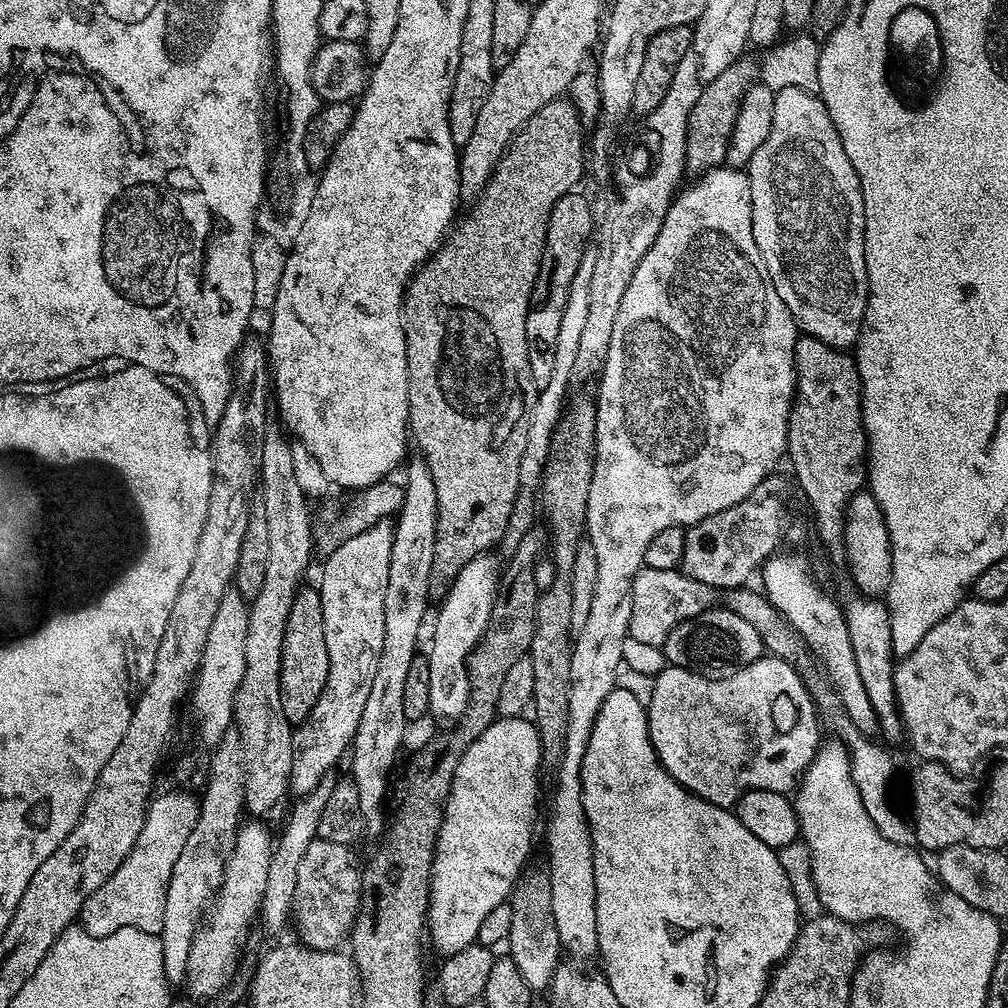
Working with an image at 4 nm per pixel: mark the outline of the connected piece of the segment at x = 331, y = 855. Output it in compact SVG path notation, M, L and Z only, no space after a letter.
M317 839L314 842L310 842L310 846L306 850L305 856L302 857L301 864L298 865L298 886L296 887L296 898L294 901L294 924L297 924L300 927L300 936L299 939L303 941L305 945L308 946L327 946L329 949L336 950L341 947L340 944L345 943L346 937L351 933L352 924L356 921L356 916L360 913L360 873L361 869L356 868L356 860L352 857L353 849L347 844L339 844L338 842L326 842L322 839Z

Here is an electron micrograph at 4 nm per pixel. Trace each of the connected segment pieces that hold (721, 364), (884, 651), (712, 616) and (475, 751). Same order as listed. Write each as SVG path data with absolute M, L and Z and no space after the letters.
M721 166L697 175L692 185L681 187L673 202L668 207L666 218L662 222L662 230L658 238L654 238L654 246L646 250L642 262L638 262L638 270L634 270L634 278L630 278L630 286L626 286L626 294L622 294L622 306L618 306L618 319L614 321L614 334L610 334L608 357L602 365L600 378L600 397L595 397L596 406L596 461L594 474L590 482L590 498L586 502L586 540L594 546L594 555L598 557L598 579L594 585L594 598L591 599L590 614L580 632L575 633L570 658L570 722L566 728L566 746L556 772L556 789L552 792L552 801L548 804L548 829L544 836L548 839L548 865L546 871L550 880L550 906L554 906L554 926L558 926L558 938L563 951L568 952L573 961L588 962L599 953L598 922L596 921L596 887L594 886L594 846L592 831L584 813L584 791L580 785L580 771L584 755L590 742L590 734L594 730L594 722L598 718L598 710L602 710L602 702L616 686L618 666L624 663L624 643L629 636L630 606L634 594L634 578L645 567L644 555L646 546L654 542L654 538L667 528L683 528L702 522L702 518L710 518L710 514L718 514L718 510L730 510L758 482L777 471L776 468L785 459L788 451L788 423L792 413L792 400L796 397L796 363L794 350L798 339L798 325L790 310L778 298L778 290L774 290L774 282L766 270L766 262L762 262L762 254L758 250L758 242L754 242L752 229L752 203L750 202L750 182L747 171Z
M856 598L843 605L844 621L850 634L850 646L854 646L854 662L858 662L858 675L866 686L866 694L870 697L870 706L874 706L874 714L880 723L879 735L888 740L901 739L902 717L896 702L894 690L894 674L897 661L892 655L892 639L890 638L890 614L888 605L880 598Z
M713 606L702 614L674 626L662 647L664 659L671 667L693 670L704 666L700 664L743 666L765 655L764 643L758 630L754 630L754 626L746 622L746 618L734 614L734 610L727 606Z
M500 716L460 756L458 766L454 770L454 778L450 786L448 801L444 804L444 817L440 833L436 839L436 850L432 854L432 882L428 894L428 914L426 917L426 932L432 936L432 944L440 951L440 954L451 954L462 950L466 946L476 943L476 935L482 926L482 918L494 910L494 906L505 903L512 895L512 889L516 887L517 880L525 871L524 863L528 860L528 851L532 848L532 827L536 824L536 791L540 788L540 735L535 723L524 716Z

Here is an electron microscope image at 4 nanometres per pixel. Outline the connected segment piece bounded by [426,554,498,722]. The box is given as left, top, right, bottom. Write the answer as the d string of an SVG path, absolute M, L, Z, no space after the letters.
M492 554L476 556L457 574L447 589L448 597L436 616L436 629L432 632L432 645L426 649L430 666L429 713L440 720L455 722L466 710L470 690L468 656L488 629L498 595L498 568Z

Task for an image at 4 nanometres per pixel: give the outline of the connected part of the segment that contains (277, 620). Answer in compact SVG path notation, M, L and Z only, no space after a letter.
M273 430L265 431L264 445L262 446L262 462L260 463L260 479L258 481L258 500L263 504L266 510L266 526L270 529L270 563L266 565L266 578L262 582L262 590L258 590L258 594L250 602L248 610L248 625L246 626L246 672L242 674L242 686L238 686L238 694L234 702L234 710L232 715L234 717L235 731L240 733L240 741L242 742L242 758L244 759L244 804L249 813L253 812L253 817L264 818L260 816L268 816L280 803L284 800L284 795L289 795L290 789L288 786L288 779L290 778L290 770L292 769L292 741L294 739L294 726L286 718L286 714L282 710L282 698L280 697L280 671L282 670L282 642L286 634L286 622L288 615L292 609L292 603L296 597L298 589L301 587L302 581L300 579L304 576L304 571L308 568L308 559L312 556L312 516L308 513L308 504L310 504L309 497L305 496L302 486L298 486L298 478L294 478L294 458L292 457L294 448L293 445L288 445L289 437L283 431L272 432Z

